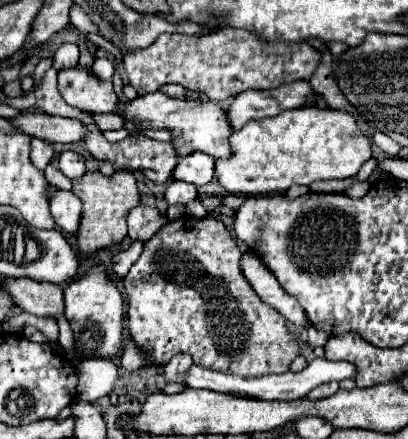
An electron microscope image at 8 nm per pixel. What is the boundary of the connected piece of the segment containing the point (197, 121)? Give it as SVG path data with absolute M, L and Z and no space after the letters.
M162 91L146 93L138 99L134 99L126 109L124 117L134 125L150 127L150 129L166 129L172 133L172 145L178 157L186 157L190 153L202 151L212 157L230 157L232 147L230 147L230 135L232 127L228 121L226 109L222 109L220 103L216 101L192 101L192 99L178 99L170 97Z

